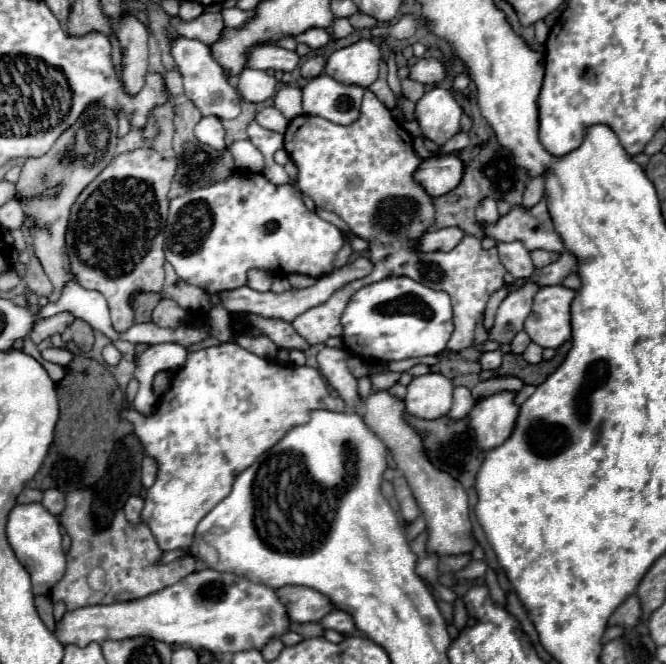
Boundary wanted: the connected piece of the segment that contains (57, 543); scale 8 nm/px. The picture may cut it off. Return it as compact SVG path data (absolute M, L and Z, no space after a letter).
M41 502L17 504L9 514L7 540L9 540L17 560L31 574L33 594L49 594L51 586L65 572L65 554L63 554L63 548L61 548L61 532L59 532L57 518Z

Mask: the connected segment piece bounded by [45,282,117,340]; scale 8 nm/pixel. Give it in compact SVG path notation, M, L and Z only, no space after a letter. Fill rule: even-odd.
M69 282L63 288L63 296L57 302L45 306L45 316L53 316L59 312L71 312L75 318L85 320L93 330L103 332L111 340L117 340L117 332L111 326L109 308L101 292L85 290L77 282Z

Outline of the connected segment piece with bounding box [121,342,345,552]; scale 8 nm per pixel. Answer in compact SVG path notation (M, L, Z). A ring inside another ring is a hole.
M235 342L189 352L185 364L151 416L133 408L121 414L133 424L147 456L159 464L157 480L145 494L141 520L149 524L165 552L187 550L197 524L231 492L237 474L273 448L293 426L305 424L311 410L345 410L343 400L329 394L317 368L267 360Z

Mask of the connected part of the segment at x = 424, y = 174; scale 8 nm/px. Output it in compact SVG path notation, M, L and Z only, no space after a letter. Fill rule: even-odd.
M457 154L431 156L421 162L415 180L433 196L443 196L459 186L463 178L463 160Z

